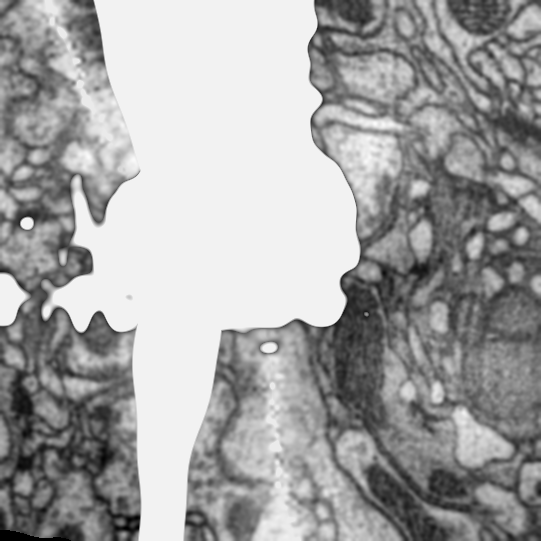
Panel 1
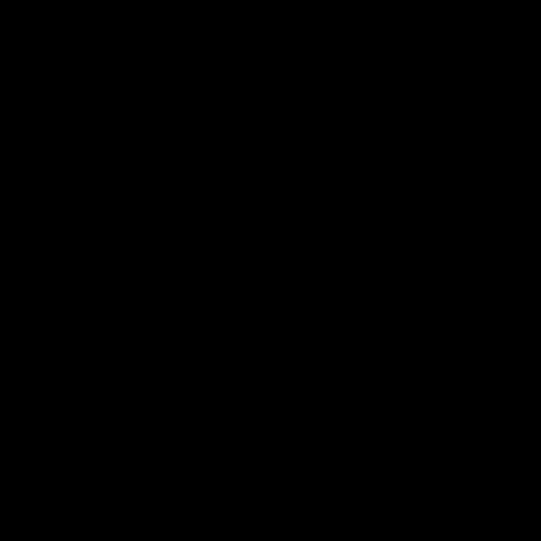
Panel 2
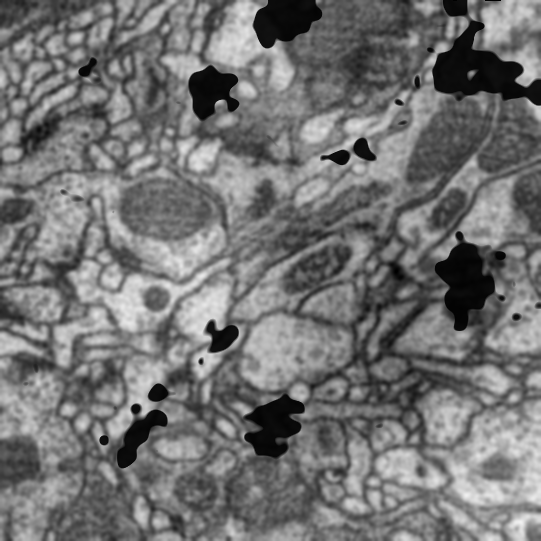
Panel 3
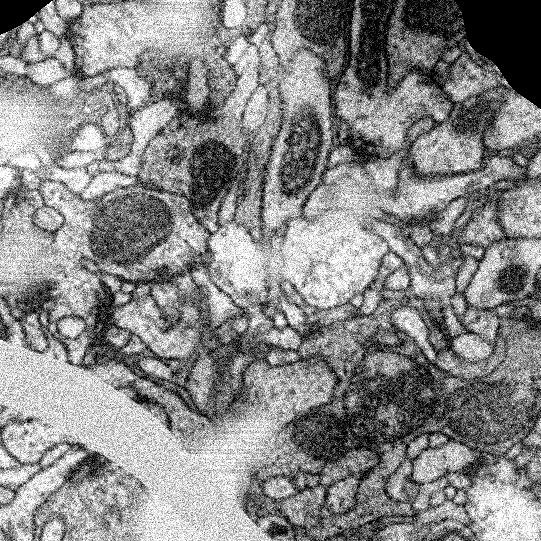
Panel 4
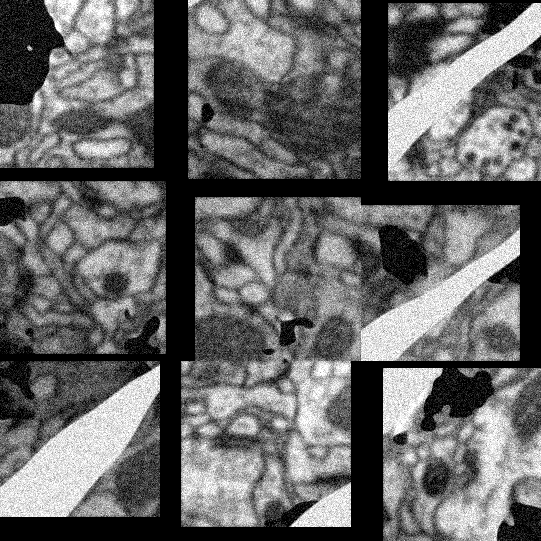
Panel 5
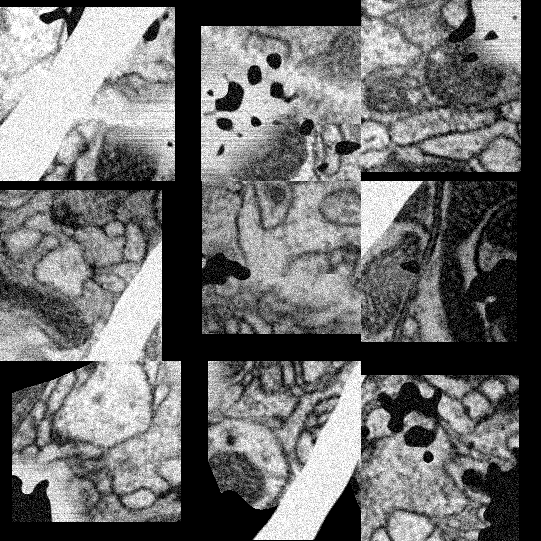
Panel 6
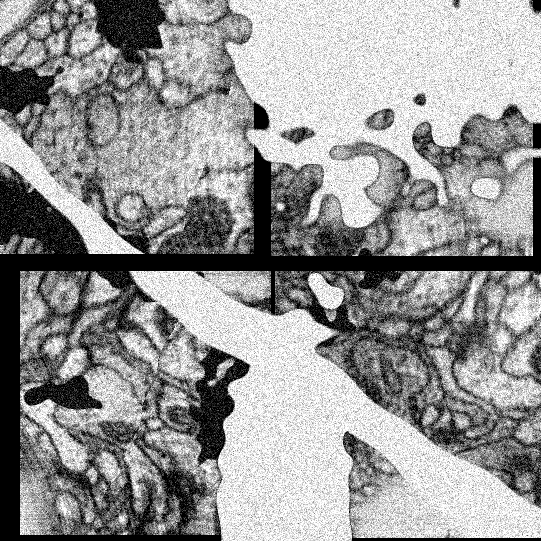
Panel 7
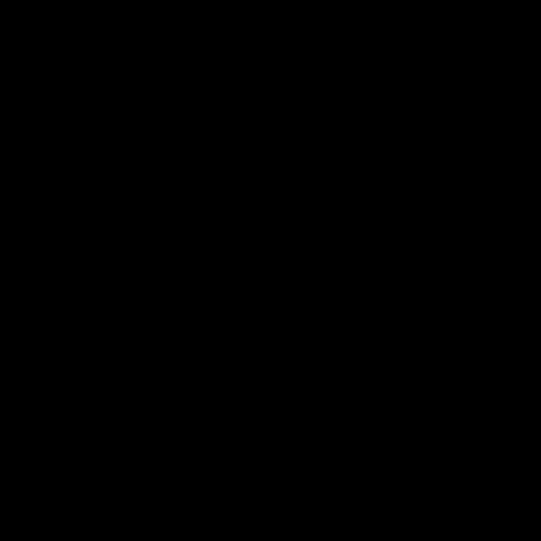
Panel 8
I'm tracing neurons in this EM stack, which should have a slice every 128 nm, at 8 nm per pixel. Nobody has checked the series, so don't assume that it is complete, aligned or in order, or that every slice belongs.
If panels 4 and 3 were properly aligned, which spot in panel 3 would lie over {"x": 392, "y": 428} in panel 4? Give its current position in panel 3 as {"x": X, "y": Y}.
{"x": 254, "y": 519}

